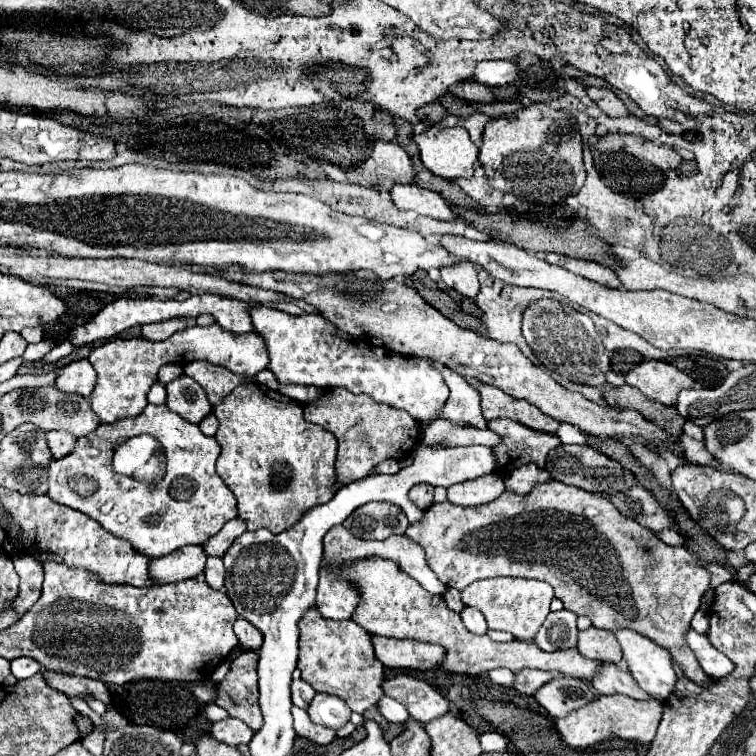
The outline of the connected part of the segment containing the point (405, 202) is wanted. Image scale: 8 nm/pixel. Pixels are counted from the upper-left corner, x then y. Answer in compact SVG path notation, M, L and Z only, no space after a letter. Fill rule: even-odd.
M396 185L392 187L392 201L398 209L410 209L420 215L428 215L438 221L458 219L452 205L436 191L422 189L418 185Z

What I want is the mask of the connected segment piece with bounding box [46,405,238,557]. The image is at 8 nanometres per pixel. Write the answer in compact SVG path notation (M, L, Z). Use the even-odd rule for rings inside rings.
M148 405L142 415L116 421L112 425L100 425L86 437L80 437L74 451L62 459L52 459L48 467L48 497L60 505L78 509L98 521L106 531L116 537L130 539L134 549L148 557L164 557L184 545L202 545L208 537L216 535L226 521L238 515L234 493L216 473L216 459L220 455L220 445L214 437L206 437L198 425L186 423L180 415L168 411L166 405ZM136 435L152 435L164 449L164 463L158 463L158 475L146 475L148 481L118 475L112 469L112 453L116 447Z

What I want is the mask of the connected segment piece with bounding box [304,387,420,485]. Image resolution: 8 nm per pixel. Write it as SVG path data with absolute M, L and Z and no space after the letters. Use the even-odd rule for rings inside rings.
M342 387L326 389L316 403L304 405L304 417L310 423L316 423L334 433L338 439L336 479L342 485L368 477L374 467L386 459L406 457L418 445L420 437L420 423L410 419L406 411L378 405L368 395L352 395Z

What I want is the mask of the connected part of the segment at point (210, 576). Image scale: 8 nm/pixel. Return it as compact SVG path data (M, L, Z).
M208 557L204 567L204 579L212 589L222 589L224 585L224 563L220 557Z

